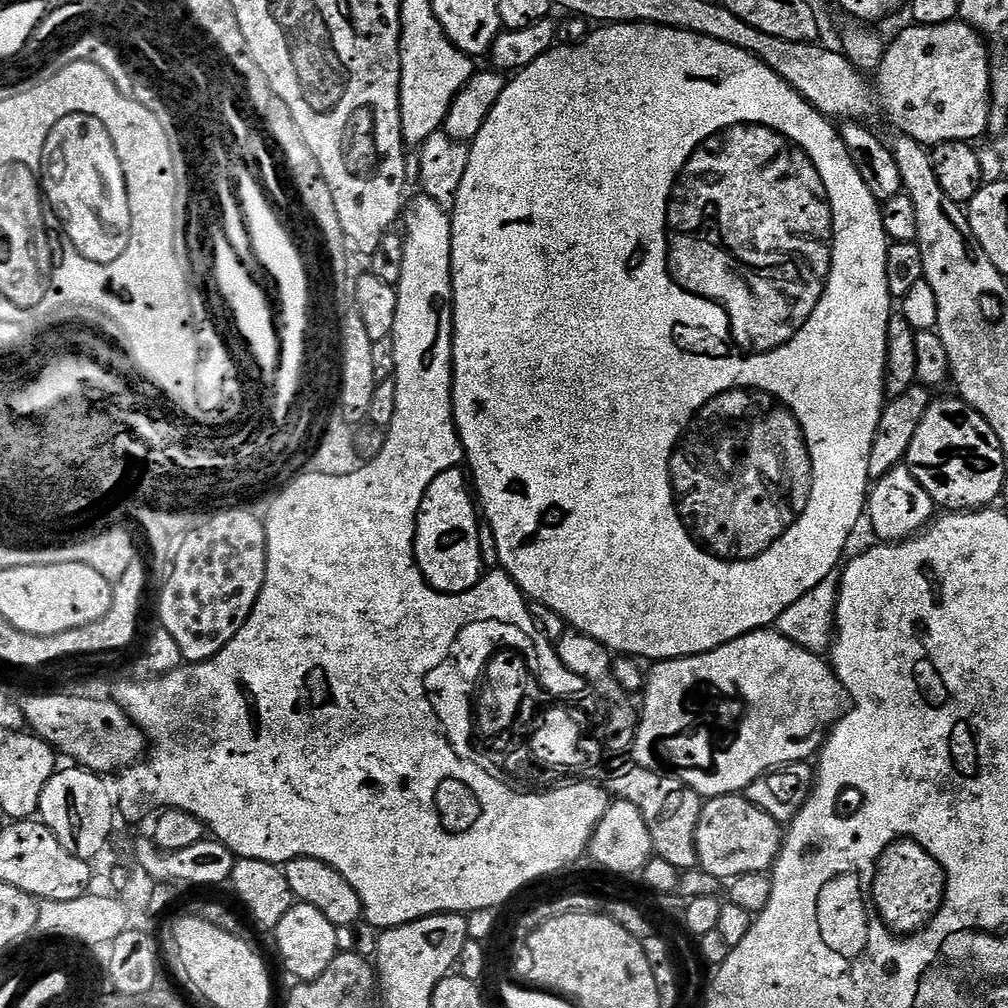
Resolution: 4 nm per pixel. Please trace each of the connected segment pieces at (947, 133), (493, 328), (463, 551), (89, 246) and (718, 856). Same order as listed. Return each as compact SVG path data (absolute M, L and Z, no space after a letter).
M957 18L946 22L945 24L918 24L913 23L912 28L904 28L884 49L884 57L879 68L874 73L876 79L876 92L880 95L880 104L884 107L884 112L888 115L888 120L897 129L899 135L909 136L914 138L918 143L931 146L941 144L942 142L954 142L955 140L967 140L976 142L980 135L985 135L988 132L988 119L990 118L990 110L992 109L992 96L988 92L990 90L990 78L992 77L993 61L988 60L989 45L986 43L983 36L976 29L964 23L963 20Z
M609 24L597 29L597 32L596 29L589 31L583 40L571 46L552 47L546 54L542 54L542 58L530 62L530 66L515 73L505 83L486 122L482 122L482 130L478 130L478 134L470 142L466 174L462 174L456 201L450 209L452 414L456 418L456 433L460 436L460 445L464 447L466 468L470 473L483 519L488 519L488 528L496 543L499 567L507 572L525 597L542 607L548 607L564 619L569 629L602 642L613 654L648 660L647 662L680 660L684 656L709 652L751 632L771 629L786 606L794 606L794 602L798 602L802 594L814 590L814 586L818 586L822 578L833 575L845 559L844 547L847 546L856 523L862 520L866 512L870 491L870 446L874 446L874 434L878 430L880 414L886 403L886 330L894 315L894 301L886 286L886 254L890 241L882 226L881 201L876 200L874 194L870 194L866 182L862 182L862 174L858 174L858 166L854 166L837 125L810 102L803 100L759 58L746 50L738 50L738 46L657 24Z
M459 468L443 471L427 487L416 516L415 556L424 580L440 593L465 593L485 571L480 538L480 516L467 475Z
M72 116L72 120L64 120L64 124L52 132L48 152L44 152L44 184L48 184L48 196L52 196L56 212L64 216L64 224L68 224L68 232L72 232L72 240L76 240L76 248L80 248L80 258L105 265L126 250L125 229L132 219L128 187L122 174L122 162L118 162L114 142L110 142L110 134L106 134L102 122Z
M744 794L713 796L704 800L696 831L696 863L706 874L731 882L742 874L768 872L780 857L782 825L766 810L758 810Z

